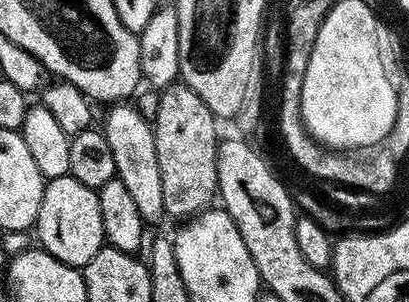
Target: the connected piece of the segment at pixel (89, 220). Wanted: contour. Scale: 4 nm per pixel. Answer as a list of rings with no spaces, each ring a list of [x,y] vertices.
[[[63,173],[58,179],[50,178],[45,185],[35,235],[41,238],[40,246],[51,257],[68,267],[84,269],[96,255],[102,254],[106,246],[98,192],[81,184],[69,173]]]

